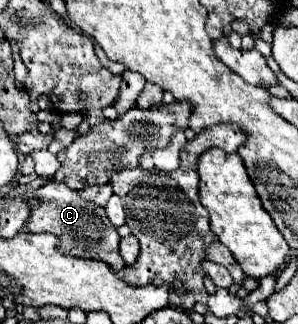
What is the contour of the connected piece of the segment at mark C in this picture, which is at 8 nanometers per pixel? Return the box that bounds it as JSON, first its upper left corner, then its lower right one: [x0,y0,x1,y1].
[25,181,125,271]

